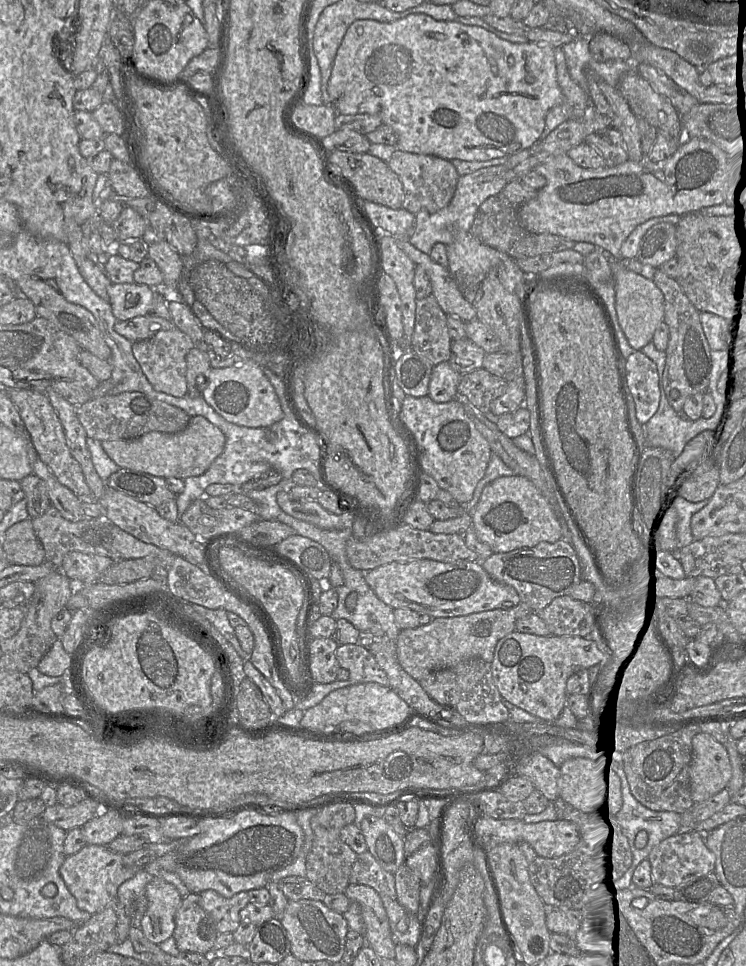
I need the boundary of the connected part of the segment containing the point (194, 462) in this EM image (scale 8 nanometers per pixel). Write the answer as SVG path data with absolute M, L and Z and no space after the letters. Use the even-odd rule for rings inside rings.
M203 416L191 417L185 430L166 434L149 432L135 439L101 441L107 455L120 467L146 472L167 478L186 479L204 474L223 452L226 437L224 433Z

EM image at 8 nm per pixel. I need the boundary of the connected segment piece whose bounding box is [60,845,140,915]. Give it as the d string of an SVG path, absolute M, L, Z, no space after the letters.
M86 845L79 852L66 857L60 867L60 875L76 898L79 909L94 915L116 900L121 884L139 870L138 867L124 865L123 855L112 852L107 846Z

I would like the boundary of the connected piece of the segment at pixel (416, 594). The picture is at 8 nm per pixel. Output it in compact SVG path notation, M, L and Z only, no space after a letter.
M423 558L410 562L391 562L363 572L368 585L385 604L393 609L409 608L432 618L508 609L520 603L516 590L492 579L480 561L447 563Z

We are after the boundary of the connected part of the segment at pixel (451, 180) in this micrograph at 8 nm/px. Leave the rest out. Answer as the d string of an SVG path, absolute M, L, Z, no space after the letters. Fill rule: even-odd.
M396 149L387 164L403 185L402 207L412 214L415 215L420 210L435 213L451 202L460 175L450 160Z

